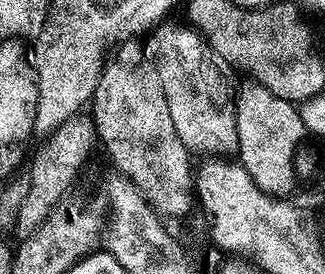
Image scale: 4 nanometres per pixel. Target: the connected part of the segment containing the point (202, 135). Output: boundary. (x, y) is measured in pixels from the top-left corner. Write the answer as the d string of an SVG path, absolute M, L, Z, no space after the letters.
M165 20L153 32L155 48L151 50L155 71L169 102L177 136L189 150L219 154L222 148L234 149L236 140L235 95L239 84L237 72L197 28Z

